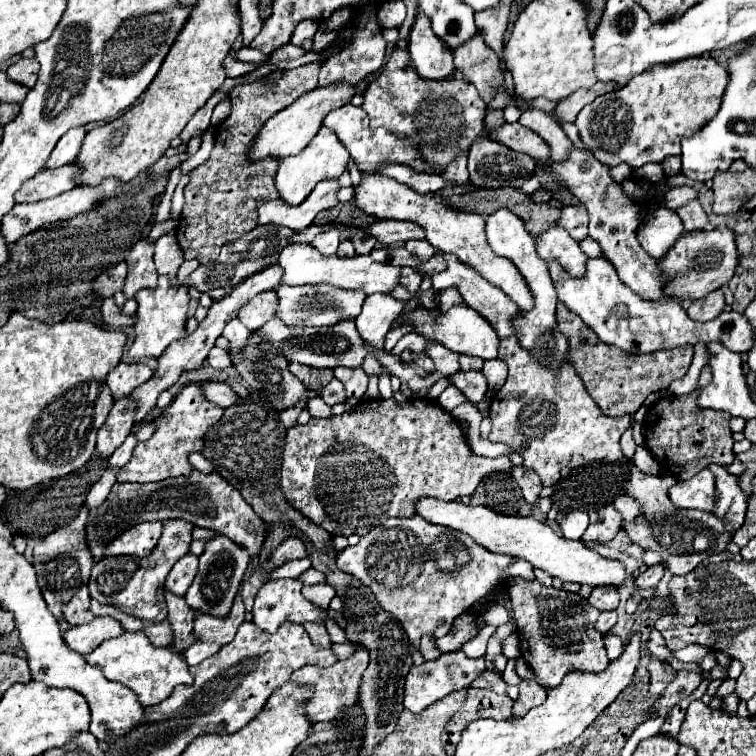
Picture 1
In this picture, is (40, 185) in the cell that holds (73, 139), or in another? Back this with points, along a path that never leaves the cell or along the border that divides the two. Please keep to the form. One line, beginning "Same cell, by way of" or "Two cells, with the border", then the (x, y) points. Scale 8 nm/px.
Two cells, with the border (45, 168), (58, 168), (62, 165), (67, 165), (69, 162), (75, 162)

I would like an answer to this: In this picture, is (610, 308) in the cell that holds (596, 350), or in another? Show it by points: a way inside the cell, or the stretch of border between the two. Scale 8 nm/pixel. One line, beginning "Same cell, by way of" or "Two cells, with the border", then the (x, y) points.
Two cells, with the border (559, 302), (580, 317), (596, 333), (600, 341), (622, 349), (626, 353), (632, 353), (633, 356), (644, 356), (660, 352), (664, 349), (681, 348)

